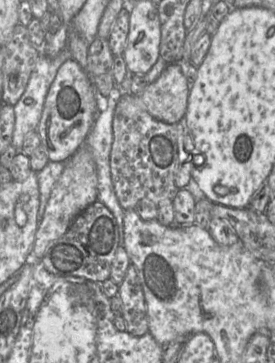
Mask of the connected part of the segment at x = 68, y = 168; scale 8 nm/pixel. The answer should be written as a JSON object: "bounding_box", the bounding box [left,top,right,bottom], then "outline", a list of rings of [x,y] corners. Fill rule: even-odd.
{"bounding_box":[32,146,98,259],"outline":[[[81,146],[65,162],[65,167],[52,188],[43,217],[36,231],[32,247],[32,259],[42,258],[49,244],[62,237],[75,217],[97,200],[97,186],[98,179],[94,159],[90,150],[86,146]]]}

